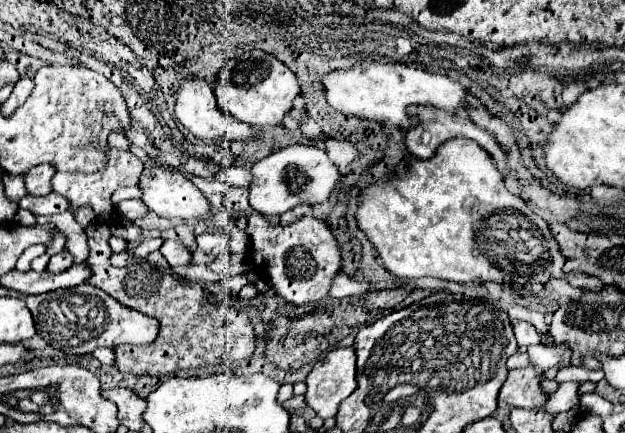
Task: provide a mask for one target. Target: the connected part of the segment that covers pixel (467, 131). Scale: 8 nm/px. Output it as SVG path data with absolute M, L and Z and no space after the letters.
M417 106L417 110L409 110L409 114L413 114L413 118L417 118L417 128L413 130L405 130L405 144L407 144L407 150L417 156L417 158L431 158L433 152L449 138L455 138L455 136L463 136L463 138L469 138L469 140L475 140L479 146L483 146L483 150L487 150L491 154L491 158L495 160L497 164L497 170L507 178L509 170L507 170L507 154L499 148L497 142L493 142L495 138L479 128L477 124L469 122L469 118L461 118L459 114L449 114L447 110L433 110L433 106Z

